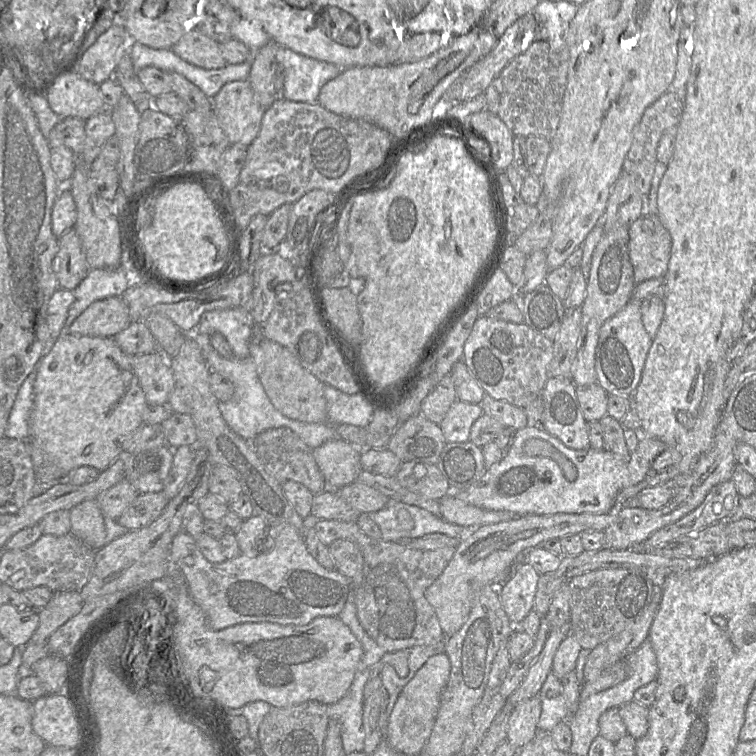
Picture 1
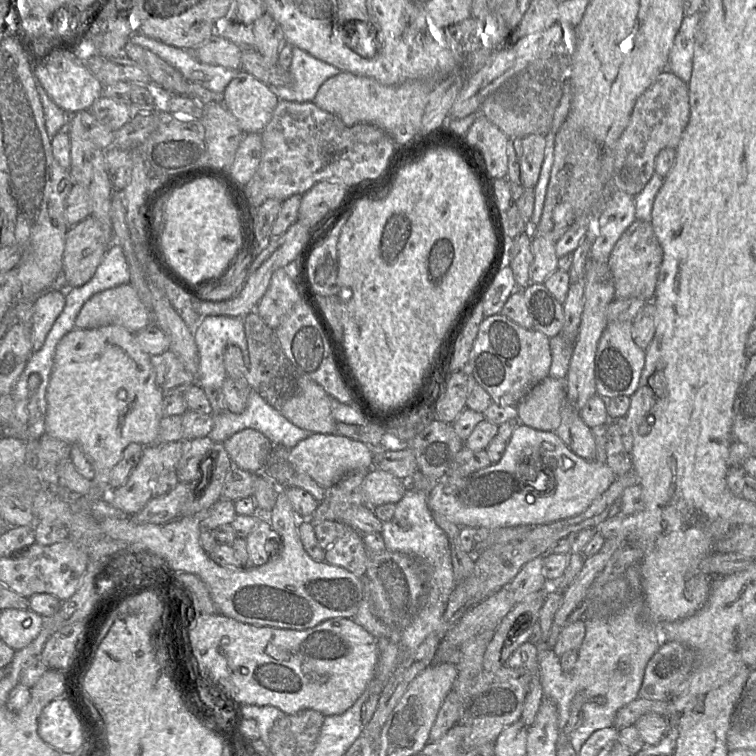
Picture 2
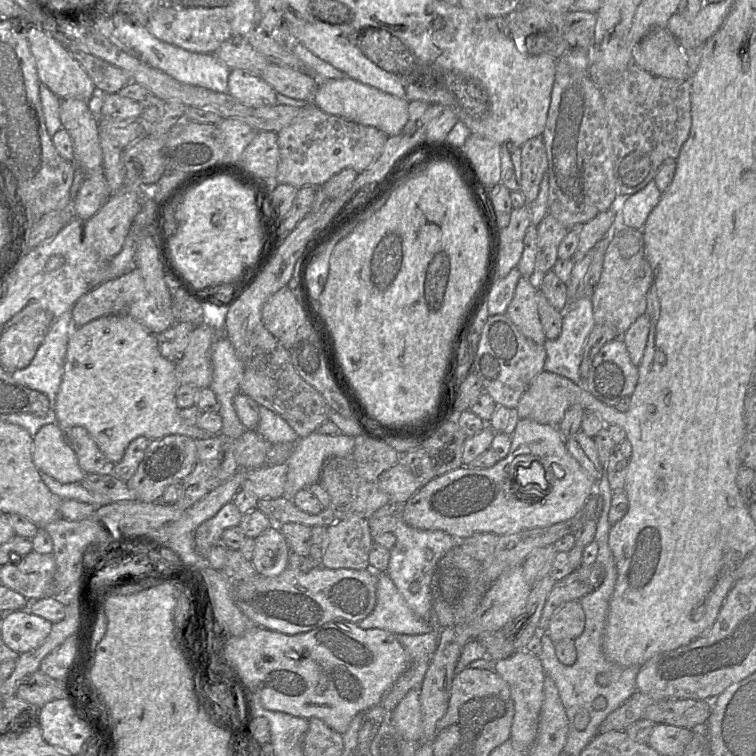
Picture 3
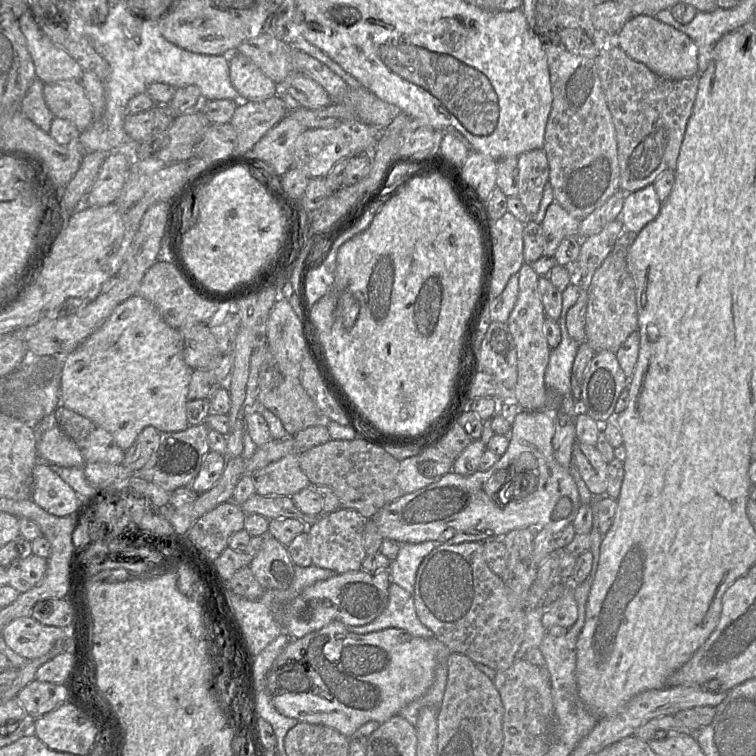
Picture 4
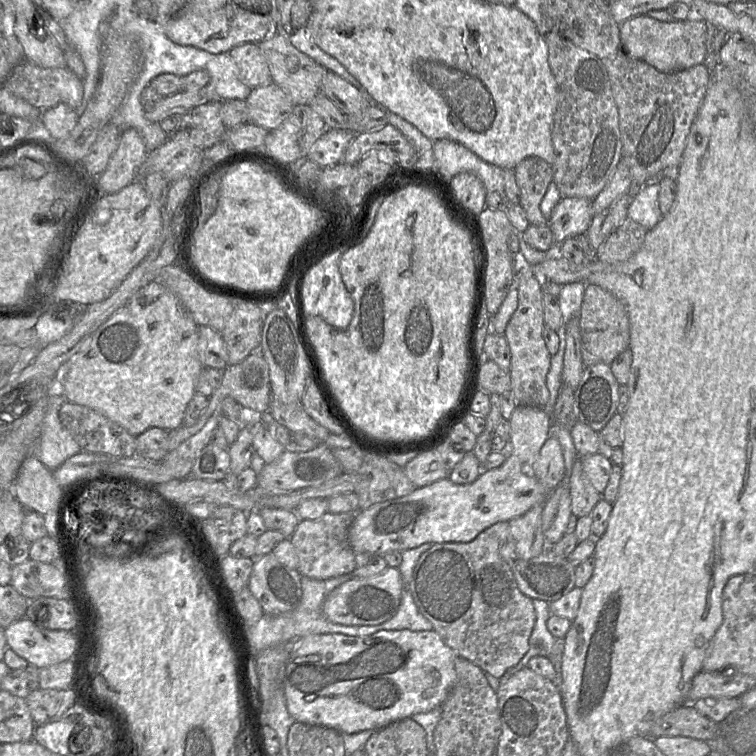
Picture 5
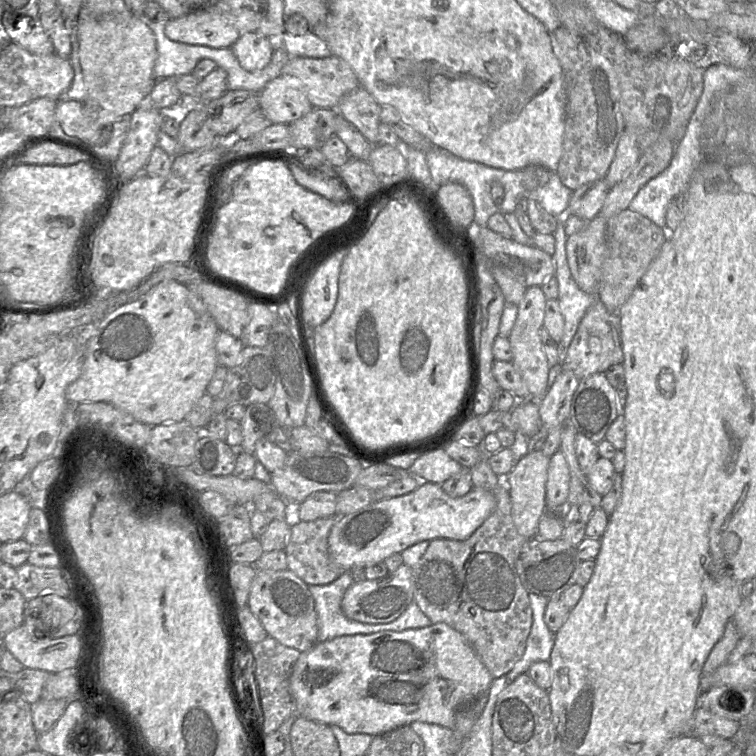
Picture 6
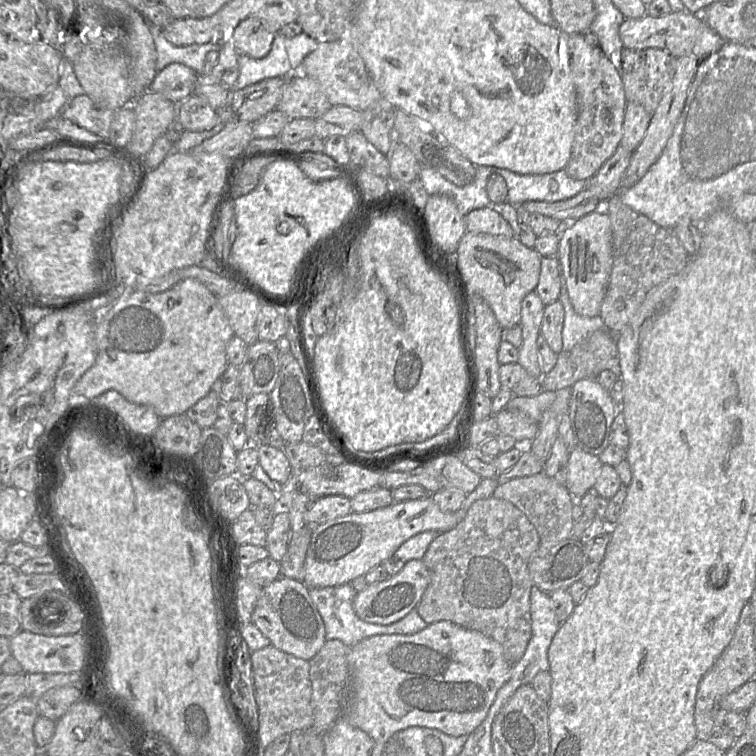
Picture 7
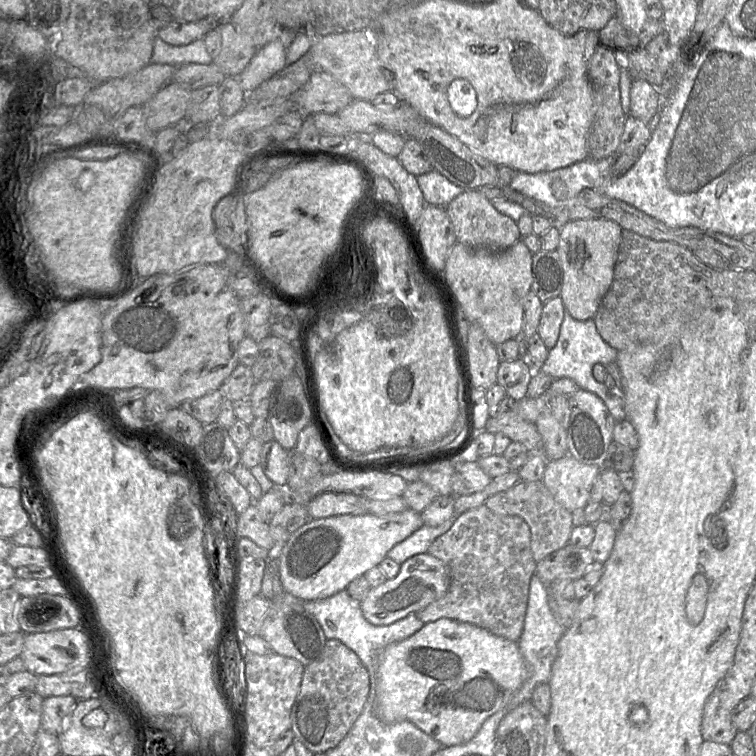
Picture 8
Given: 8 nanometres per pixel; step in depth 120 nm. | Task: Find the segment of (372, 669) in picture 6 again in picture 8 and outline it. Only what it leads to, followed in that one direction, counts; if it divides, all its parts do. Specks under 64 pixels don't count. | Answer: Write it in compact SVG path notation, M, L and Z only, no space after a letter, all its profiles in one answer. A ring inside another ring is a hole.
M441 618L437 621L426 623L419 631L409 638L387 645L380 653L376 672L375 711L378 718L384 723L391 724L407 720L424 733L437 740L443 747L456 746L470 741L479 731L485 720L502 709L509 702L512 696L525 682L528 675L528 666L516 642L497 636L473 624Z

